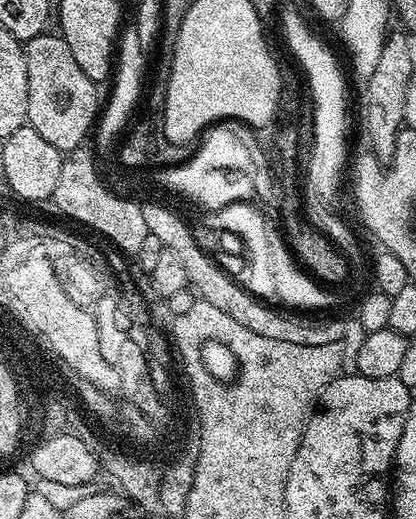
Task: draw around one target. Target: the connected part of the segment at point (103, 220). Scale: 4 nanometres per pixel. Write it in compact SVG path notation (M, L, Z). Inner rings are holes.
M88 148L71 151L64 158L62 168L58 172L58 184L54 188L51 201L68 218L105 234L120 250L125 250L133 256L143 251L150 235L146 228L146 220L140 211L141 203L131 202L128 198L119 198L111 194L106 187L100 183L100 174L96 171L96 162Z

